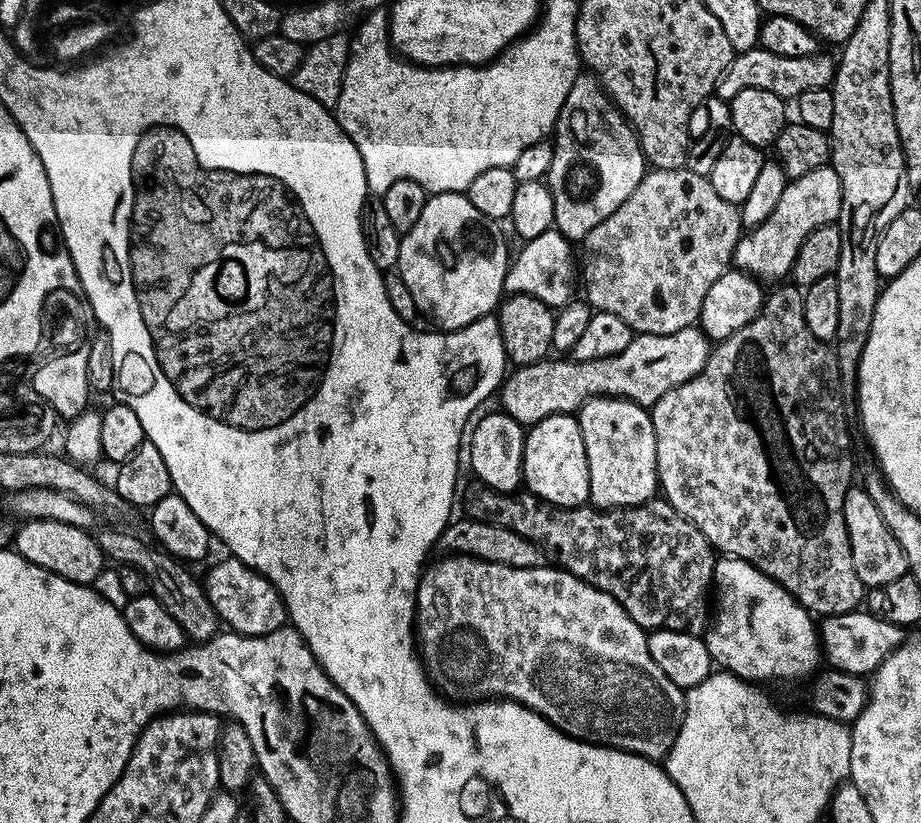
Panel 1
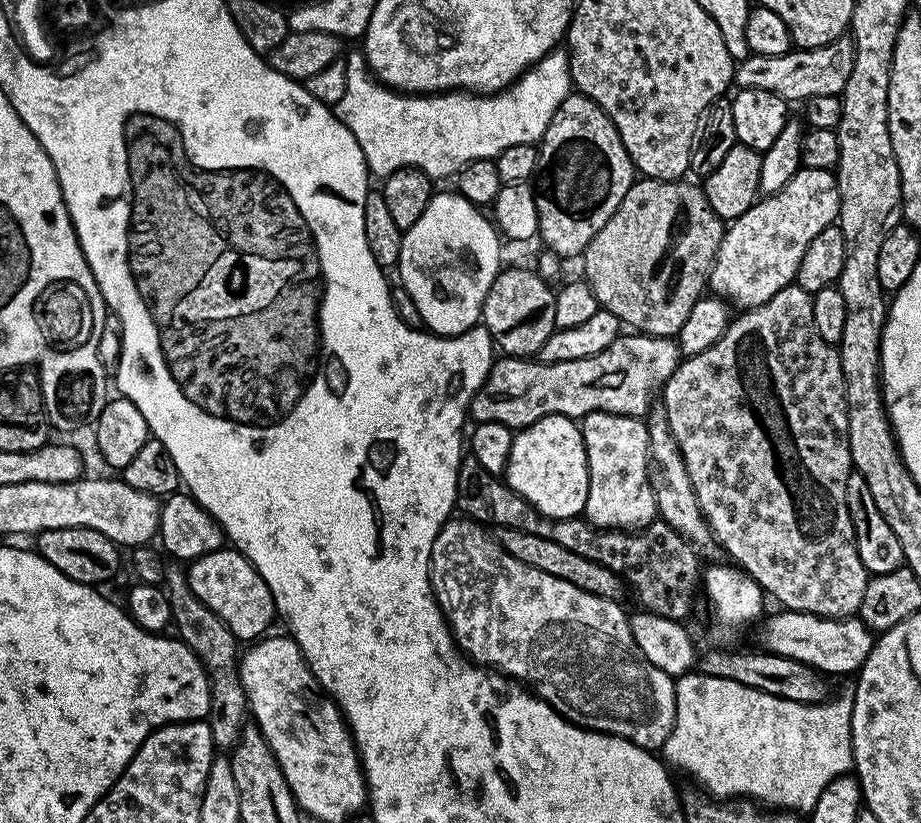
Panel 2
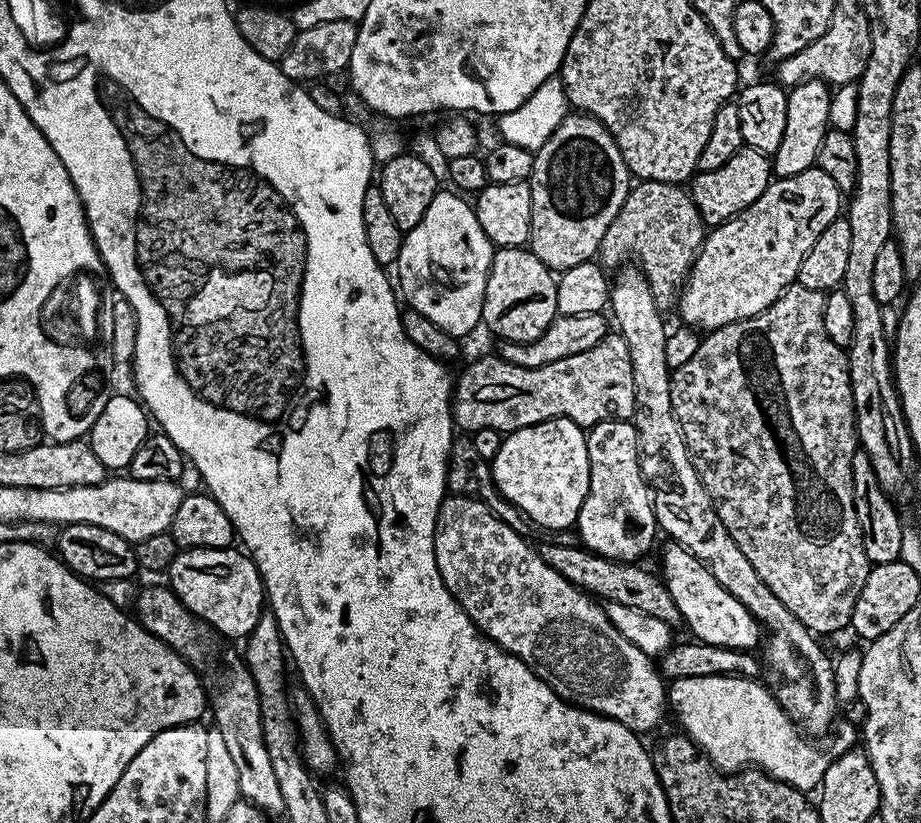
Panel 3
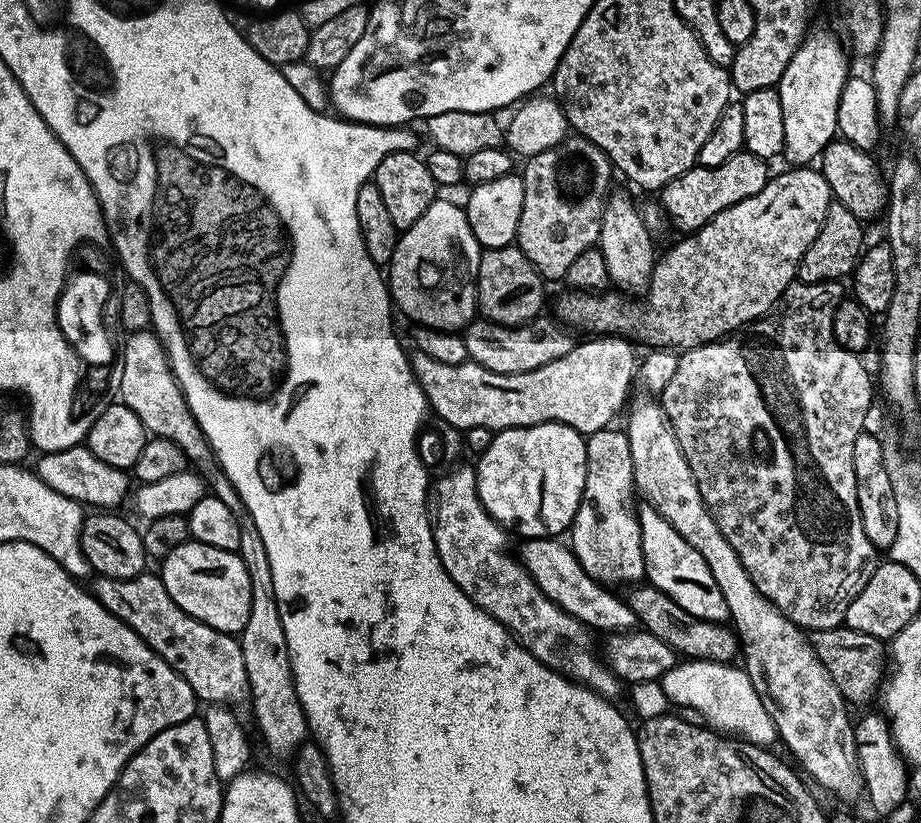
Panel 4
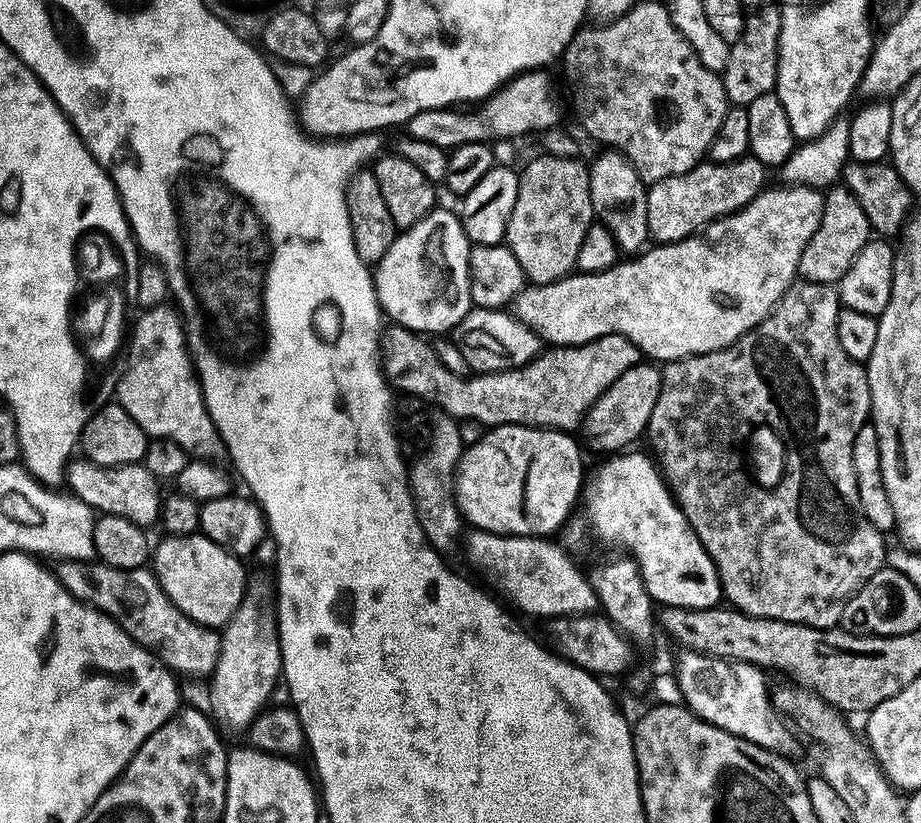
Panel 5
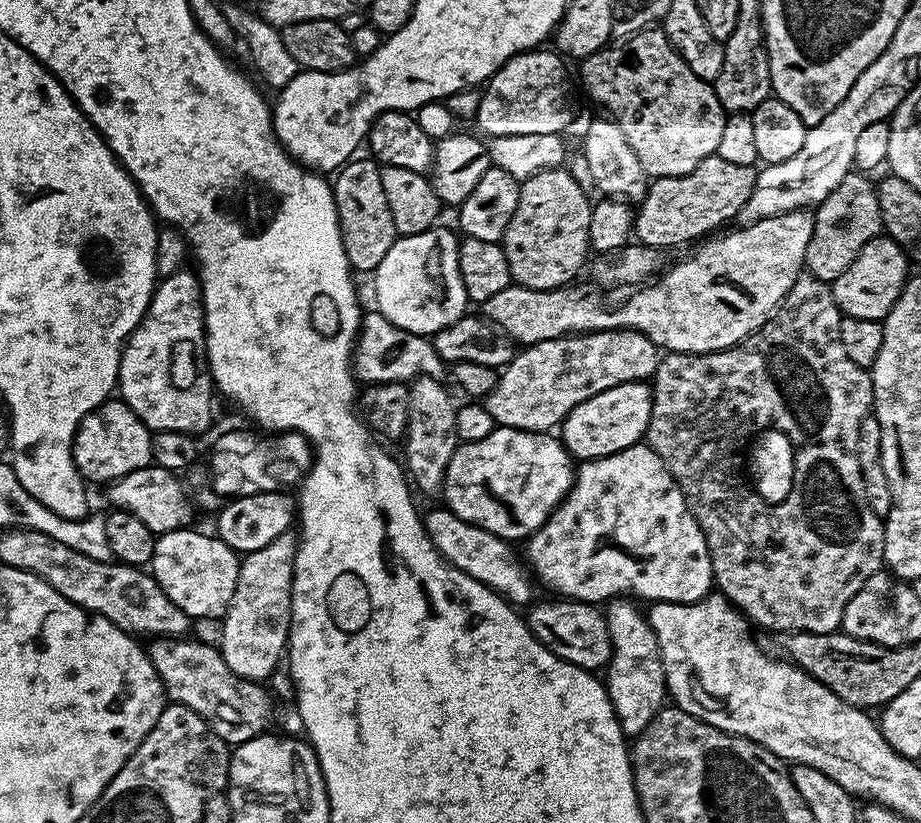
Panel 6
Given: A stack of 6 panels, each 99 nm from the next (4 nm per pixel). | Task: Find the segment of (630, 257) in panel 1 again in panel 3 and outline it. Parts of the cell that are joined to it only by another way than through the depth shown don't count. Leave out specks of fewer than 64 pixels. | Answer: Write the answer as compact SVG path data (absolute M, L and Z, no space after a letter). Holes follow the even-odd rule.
M640 180L629 187L622 210L618 210L614 222L610 222L610 230L606 230L600 243L598 260L605 269L612 270L623 265L627 256L640 256L639 263L644 277L650 282L656 305L667 310L671 304L673 307L677 303L684 281L692 271L692 263L704 244L705 235L706 225L687 187L657 180Z

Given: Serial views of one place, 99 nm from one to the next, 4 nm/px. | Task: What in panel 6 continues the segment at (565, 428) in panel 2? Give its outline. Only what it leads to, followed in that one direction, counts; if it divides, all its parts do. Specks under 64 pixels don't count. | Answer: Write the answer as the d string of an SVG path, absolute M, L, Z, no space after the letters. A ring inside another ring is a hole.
M498 426L486 434L486 438L478 442L464 442L459 447L457 452L455 449L448 456L448 466L442 477L443 503L467 524L490 530L490 534L500 536L503 540L527 541L532 533L548 521L548 515L560 505L560 501L572 488L574 460L555 435Z

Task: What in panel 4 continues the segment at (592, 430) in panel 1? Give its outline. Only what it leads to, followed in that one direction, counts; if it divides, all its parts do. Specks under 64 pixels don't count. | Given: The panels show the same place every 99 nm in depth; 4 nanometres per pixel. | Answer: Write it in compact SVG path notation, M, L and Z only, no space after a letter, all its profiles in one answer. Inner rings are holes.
M609 426L591 433L587 437L586 446L586 486L582 490L582 498L578 510L572 519L570 529L570 547L572 553L578 558L582 570L590 574L599 584L616 586L612 584L624 584L623 586L635 586L645 579L644 551L642 550L642 530L638 515L637 501L632 501L636 492L636 479L634 478L634 466L630 458L630 442L627 431Z

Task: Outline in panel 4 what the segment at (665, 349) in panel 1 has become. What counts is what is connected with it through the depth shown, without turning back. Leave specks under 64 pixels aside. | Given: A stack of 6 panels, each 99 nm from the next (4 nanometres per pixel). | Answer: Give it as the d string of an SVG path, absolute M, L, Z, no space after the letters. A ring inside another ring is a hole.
M600 334L595 338L588 338L585 342L577 343L575 348L570 350L570 354L562 354L562 358L554 358L554 362L546 362L546 366L538 366L538 370L526 370L518 374L498 374L486 370L480 364L467 363L459 364L458 366L446 366L446 362L438 362L434 358L429 358L427 354L413 351L410 359L412 361L412 372L416 376L416 381L422 386L422 390L428 399L428 407L433 413L444 419L443 423L450 428L459 428L461 430L469 430L468 428L492 428L491 430L499 430L502 428L528 428L532 424L565 424L574 430L578 430L581 434L591 434L609 427L613 423L612 420L620 411L625 411L626 405L629 403L628 391L632 388L632 380L634 384L634 377L638 372L638 356L632 353L632 348L627 339L621 338L615 334Z

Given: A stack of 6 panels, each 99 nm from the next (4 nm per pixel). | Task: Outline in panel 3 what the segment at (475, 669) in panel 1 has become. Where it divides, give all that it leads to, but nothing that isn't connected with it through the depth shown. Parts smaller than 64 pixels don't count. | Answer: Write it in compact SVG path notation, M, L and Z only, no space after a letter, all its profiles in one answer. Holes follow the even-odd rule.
M445 495L440 513L436 515L434 558L438 562L438 574L442 574L442 582L446 582L446 590L450 590L462 610L466 610L478 631L493 640L503 652L526 662L526 666L567 704L622 722L622 726L637 734L650 731L663 718L664 708L666 712L666 684L657 667L634 642L626 642L626 638L618 634L618 626L610 622L607 611L595 599L546 566L539 551L524 539L481 500Z

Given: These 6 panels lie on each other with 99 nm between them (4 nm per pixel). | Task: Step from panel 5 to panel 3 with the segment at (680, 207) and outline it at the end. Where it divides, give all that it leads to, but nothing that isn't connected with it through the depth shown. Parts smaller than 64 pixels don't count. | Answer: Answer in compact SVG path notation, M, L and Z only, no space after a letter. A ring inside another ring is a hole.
M750 147L741 148L726 166L718 166L718 170L697 171L690 180L690 191L694 206L699 210L705 225L715 226L744 212L767 190L774 179L771 159L765 153Z

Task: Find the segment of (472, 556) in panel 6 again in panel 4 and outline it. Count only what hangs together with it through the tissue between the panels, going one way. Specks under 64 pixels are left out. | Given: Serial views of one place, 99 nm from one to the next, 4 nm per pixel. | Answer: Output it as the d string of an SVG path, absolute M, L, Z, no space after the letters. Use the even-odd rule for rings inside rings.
M528 538L518 551L518 559L524 568L534 578L538 590L550 598L566 614L581 620L593 630L601 628L604 634L614 632L627 632L637 627L636 615L634 610L620 597L615 596L615 591L609 590L605 585L599 584L578 562L578 558L572 553L571 547L567 543L561 542L556 538Z

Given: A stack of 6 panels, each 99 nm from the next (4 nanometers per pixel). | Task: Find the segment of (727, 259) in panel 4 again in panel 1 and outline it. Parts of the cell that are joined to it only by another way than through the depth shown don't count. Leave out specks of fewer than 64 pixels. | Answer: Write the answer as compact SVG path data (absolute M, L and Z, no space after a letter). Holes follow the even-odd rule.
M830 166L810 170L810 174L802 174L802 178L789 180L786 190L782 190L782 198L778 198L778 206L774 206L774 214L770 214L766 222L755 225L749 236L748 233L741 235L736 244L735 267L761 282L783 281L791 273L798 246L802 246L818 226L836 224L841 206L842 182Z

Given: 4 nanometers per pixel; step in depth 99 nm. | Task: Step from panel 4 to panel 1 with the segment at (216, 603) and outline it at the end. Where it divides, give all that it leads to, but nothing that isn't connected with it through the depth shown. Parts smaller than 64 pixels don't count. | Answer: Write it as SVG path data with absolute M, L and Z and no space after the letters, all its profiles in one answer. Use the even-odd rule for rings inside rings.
M227 558L220 560L208 572L208 577L203 577L204 592L213 604L219 619L231 631L239 632L242 636L264 636L267 632L276 632L285 627L288 620L288 611L284 608L284 599L278 594L278 590L262 574L258 574L250 566L246 566L241 560Z

